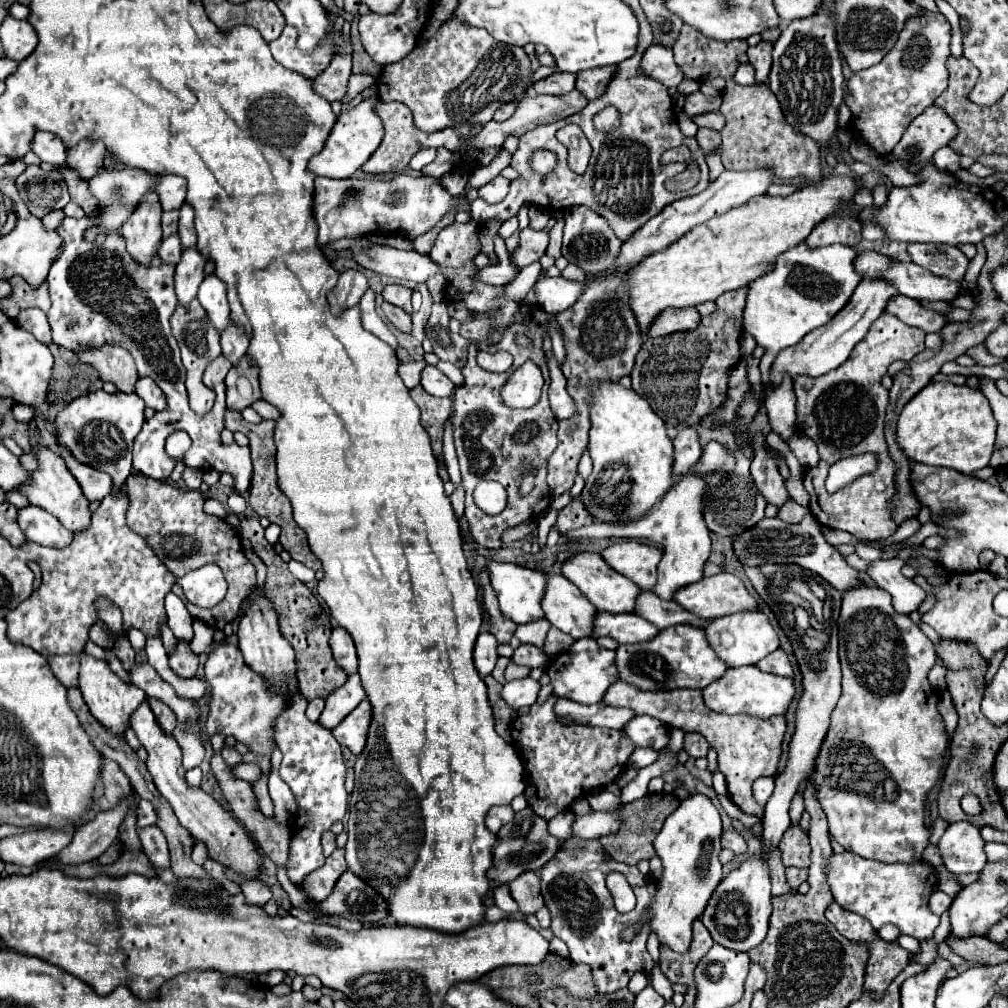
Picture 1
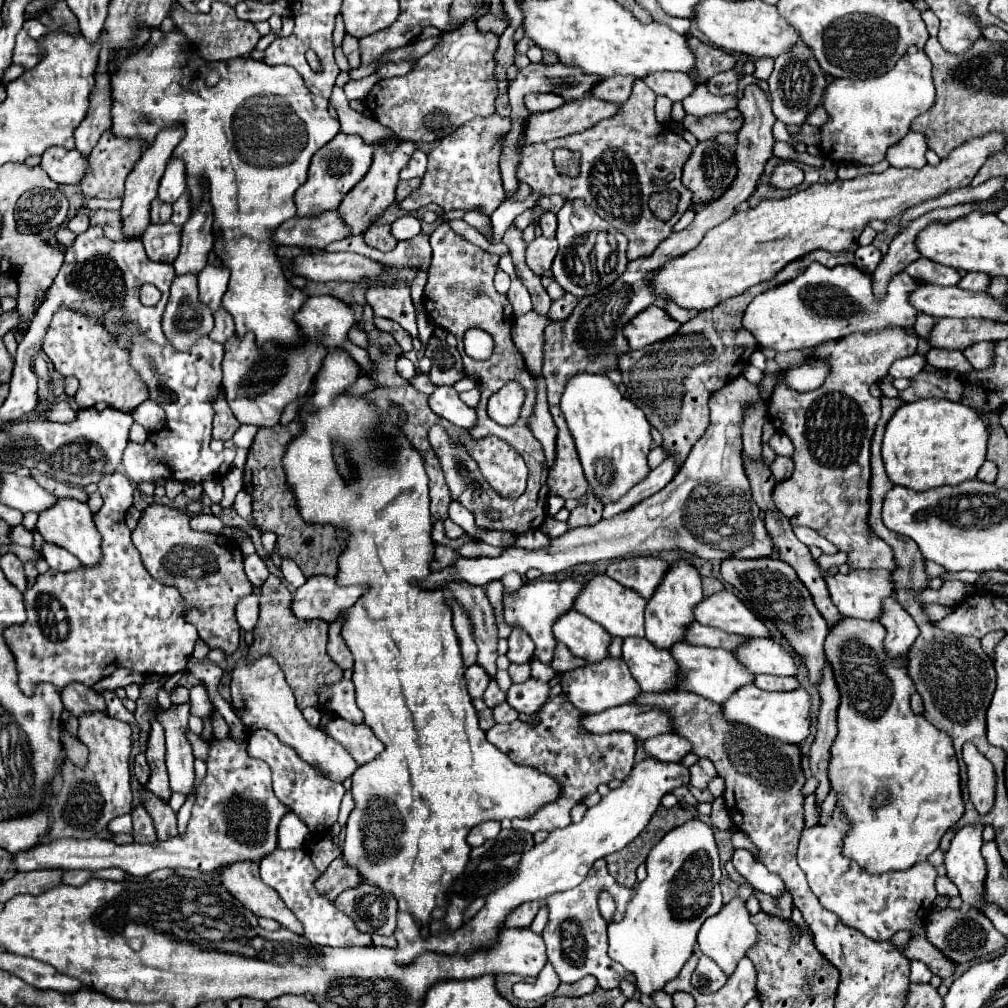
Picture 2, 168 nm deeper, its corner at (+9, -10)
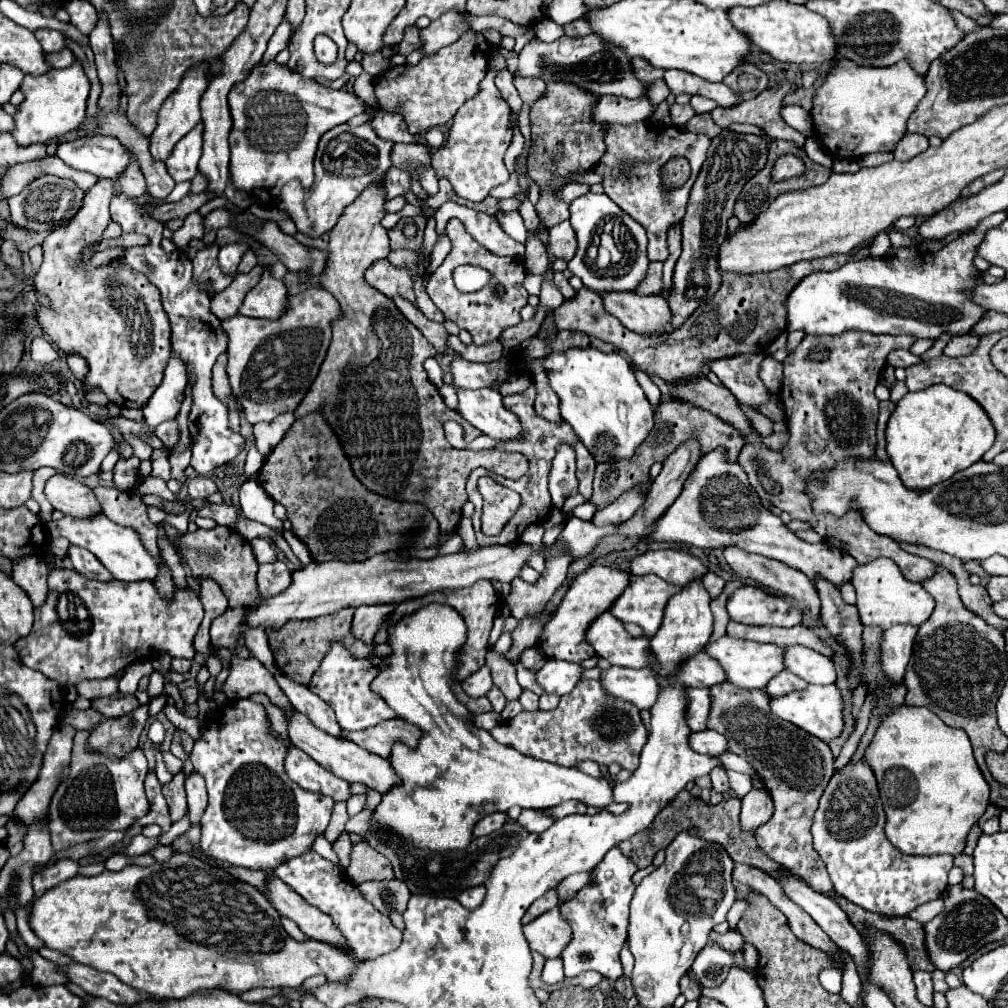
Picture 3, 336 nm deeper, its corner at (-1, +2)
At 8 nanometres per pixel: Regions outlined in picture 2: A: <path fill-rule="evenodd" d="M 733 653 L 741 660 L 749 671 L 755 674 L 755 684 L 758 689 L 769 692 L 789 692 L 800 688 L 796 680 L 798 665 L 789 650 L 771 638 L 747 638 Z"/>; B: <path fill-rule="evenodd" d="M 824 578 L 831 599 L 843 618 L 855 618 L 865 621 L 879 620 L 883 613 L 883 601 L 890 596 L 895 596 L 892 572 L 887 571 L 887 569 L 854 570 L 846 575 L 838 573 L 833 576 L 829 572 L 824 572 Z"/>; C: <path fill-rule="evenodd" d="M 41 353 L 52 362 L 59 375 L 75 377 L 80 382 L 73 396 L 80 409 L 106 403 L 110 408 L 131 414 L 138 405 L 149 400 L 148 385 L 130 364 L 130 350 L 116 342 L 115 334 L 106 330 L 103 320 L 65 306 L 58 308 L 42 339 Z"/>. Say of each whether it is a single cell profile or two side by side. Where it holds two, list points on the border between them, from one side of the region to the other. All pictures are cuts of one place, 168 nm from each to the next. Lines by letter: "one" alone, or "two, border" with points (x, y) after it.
A: two, border (755, 675), (765, 673), (776, 676), (792, 676), (794, 678)
B: one
C: one

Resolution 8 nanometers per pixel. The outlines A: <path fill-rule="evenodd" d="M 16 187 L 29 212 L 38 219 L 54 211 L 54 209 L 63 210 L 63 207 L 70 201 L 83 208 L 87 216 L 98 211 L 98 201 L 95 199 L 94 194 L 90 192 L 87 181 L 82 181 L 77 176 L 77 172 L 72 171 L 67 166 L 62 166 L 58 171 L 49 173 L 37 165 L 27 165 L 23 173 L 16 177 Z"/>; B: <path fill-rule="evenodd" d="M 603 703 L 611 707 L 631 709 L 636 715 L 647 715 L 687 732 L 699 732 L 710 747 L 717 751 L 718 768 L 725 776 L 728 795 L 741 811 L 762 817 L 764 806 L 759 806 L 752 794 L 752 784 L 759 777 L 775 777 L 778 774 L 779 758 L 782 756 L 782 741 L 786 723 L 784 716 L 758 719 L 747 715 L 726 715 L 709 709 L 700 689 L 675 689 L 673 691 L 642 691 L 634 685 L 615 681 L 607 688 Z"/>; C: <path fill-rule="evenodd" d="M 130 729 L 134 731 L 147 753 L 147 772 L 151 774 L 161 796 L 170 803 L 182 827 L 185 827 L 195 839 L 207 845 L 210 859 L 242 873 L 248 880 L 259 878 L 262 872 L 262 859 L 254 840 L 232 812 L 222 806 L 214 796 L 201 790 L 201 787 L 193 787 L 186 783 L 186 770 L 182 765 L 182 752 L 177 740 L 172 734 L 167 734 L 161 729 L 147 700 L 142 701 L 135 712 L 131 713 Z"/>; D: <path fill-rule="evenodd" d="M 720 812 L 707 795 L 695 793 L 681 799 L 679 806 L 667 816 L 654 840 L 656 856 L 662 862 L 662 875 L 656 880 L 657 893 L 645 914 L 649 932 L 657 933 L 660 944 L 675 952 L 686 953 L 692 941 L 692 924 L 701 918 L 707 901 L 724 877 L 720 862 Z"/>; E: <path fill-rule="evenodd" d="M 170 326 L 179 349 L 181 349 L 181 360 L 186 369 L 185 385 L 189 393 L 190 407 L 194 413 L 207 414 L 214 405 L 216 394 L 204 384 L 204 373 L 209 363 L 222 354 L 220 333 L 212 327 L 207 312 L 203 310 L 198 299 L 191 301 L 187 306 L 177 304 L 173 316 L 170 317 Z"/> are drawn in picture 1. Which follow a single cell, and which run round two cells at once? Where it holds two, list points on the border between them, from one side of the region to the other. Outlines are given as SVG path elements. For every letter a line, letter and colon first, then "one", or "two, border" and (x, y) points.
A: two, border (58, 171), (65, 182), (70, 200)
B: one
C: one
D: one
E: one

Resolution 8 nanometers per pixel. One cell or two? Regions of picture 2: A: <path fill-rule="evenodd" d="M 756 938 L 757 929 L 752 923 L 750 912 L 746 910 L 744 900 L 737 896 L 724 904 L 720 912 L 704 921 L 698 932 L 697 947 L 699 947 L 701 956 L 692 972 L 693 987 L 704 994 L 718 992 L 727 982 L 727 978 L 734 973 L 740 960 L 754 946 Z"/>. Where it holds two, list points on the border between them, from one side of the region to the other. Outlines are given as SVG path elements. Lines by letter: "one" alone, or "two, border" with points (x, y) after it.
A: two, border (701, 954), (708, 956), (727, 977)

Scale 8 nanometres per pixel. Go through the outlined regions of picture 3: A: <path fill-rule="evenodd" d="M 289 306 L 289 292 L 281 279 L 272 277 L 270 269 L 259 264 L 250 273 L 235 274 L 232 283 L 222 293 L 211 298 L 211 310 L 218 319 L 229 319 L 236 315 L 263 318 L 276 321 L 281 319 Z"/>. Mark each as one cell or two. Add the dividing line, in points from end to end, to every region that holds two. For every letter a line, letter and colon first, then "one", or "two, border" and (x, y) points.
A: two, border (263, 267), (259, 280), (243, 296), (238, 309), (239, 314)

